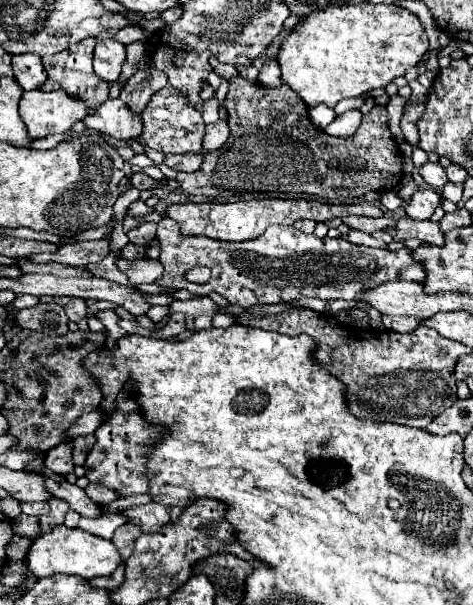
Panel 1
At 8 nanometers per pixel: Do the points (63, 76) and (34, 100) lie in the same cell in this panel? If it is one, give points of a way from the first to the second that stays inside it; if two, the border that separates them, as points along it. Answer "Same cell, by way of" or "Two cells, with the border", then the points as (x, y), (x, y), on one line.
Two cells, with the border (38, 89), (44, 90), (44, 92), (62, 90), (68, 96), (74, 97), (74, 100), (81, 100), (88, 110)

